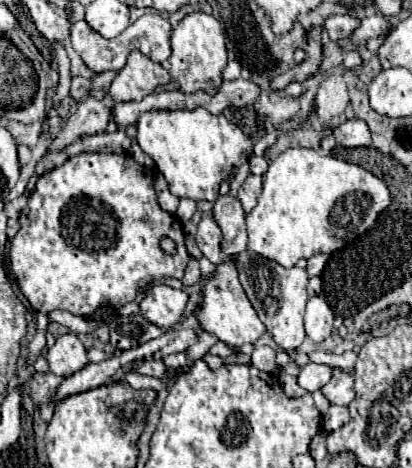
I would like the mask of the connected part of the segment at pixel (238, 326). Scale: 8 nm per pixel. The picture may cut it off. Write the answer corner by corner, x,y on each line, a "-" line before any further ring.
229,259
217,265
217,275
207,279
201,291
203,291
203,297
201,297
201,309
199,309
199,323
207,333
213,333
225,345
241,347
245,343
255,343
267,331
263,329
263,323
259,321
255,309
251,307
239,283
239,273
235,263
231,263

